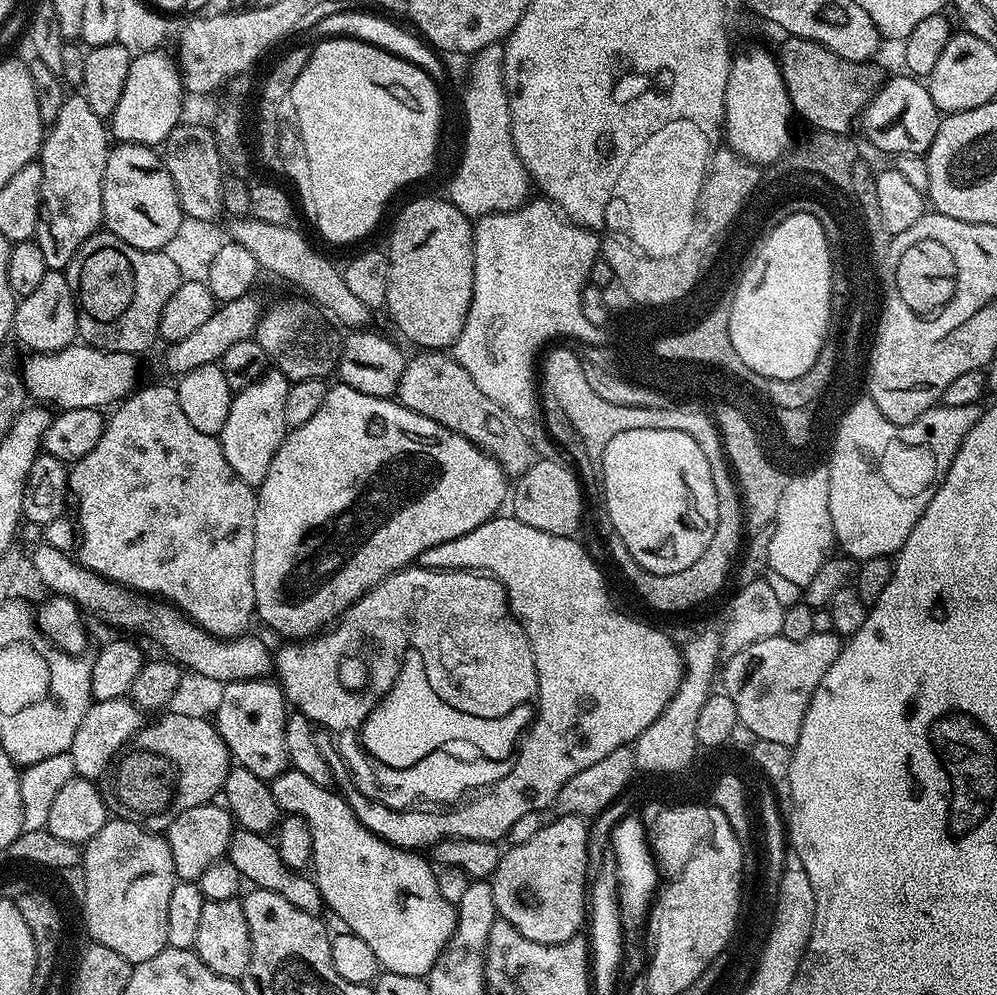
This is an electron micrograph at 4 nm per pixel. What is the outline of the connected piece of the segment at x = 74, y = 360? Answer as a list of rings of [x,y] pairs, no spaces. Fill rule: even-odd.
[[[77,342],[57,352],[37,352],[27,357],[22,377],[33,401],[56,410],[66,408],[107,409],[107,404],[132,395],[140,376],[140,364],[130,352],[107,352],[91,344]]]

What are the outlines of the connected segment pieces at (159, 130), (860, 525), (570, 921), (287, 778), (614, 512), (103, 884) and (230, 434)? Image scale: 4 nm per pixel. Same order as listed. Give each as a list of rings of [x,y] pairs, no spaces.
[[[155,50],[133,55],[130,74],[126,74],[126,86],[122,86],[122,98],[110,117],[110,132],[122,144],[163,145],[164,139],[181,123],[180,111],[184,108],[186,93],[177,63]]]
[[[876,403],[848,404],[848,418],[844,420],[839,439],[834,446],[834,454],[827,461],[830,478],[830,522],[832,535],[839,551],[857,562],[872,559],[875,556],[891,557],[910,538],[910,530],[922,518],[930,498],[944,483],[946,474],[966,438],[966,434],[975,426],[981,409],[975,404],[970,406],[946,406],[940,404],[926,410],[914,422],[895,424],[876,411]]]
[[[557,815],[555,819],[541,823],[534,838],[511,845],[490,878],[497,917],[510,922],[522,938],[543,944],[561,944],[581,935],[590,889],[589,821],[583,816]]]
[[[285,770],[270,787],[276,805],[281,813],[290,816],[301,816],[310,826],[312,839],[311,871],[314,881],[321,892],[323,903],[341,920],[343,927],[349,932],[358,934],[358,938],[372,947],[378,957],[381,969],[394,974],[410,974],[411,976],[427,977],[428,971],[434,966],[438,954],[442,954],[448,945],[448,939],[456,929],[456,905],[442,898],[438,888],[437,869],[427,859],[424,860],[417,851],[406,848],[395,848],[382,838],[378,838],[350,810],[339,791],[318,786],[306,774],[295,770]]]
[[[626,430],[626,434],[614,434],[614,438],[610,438],[602,466],[602,501],[608,511],[606,518],[633,558],[647,572],[659,576],[678,574],[686,570],[686,566],[694,566],[694,562],[702,558],[706,546],[710,546],[710,538],[714,538],[718,526],[718,494],[702,446],[682,430]]]
[[[109,818],[106,826],[94,834],[82,848],[82,869],[88,880],[88,925],[93,941],[110,946],[132,965],[154,958],[163,948],[168,947],[166,938],[166,906],[170,906],[170,894],[178,882],[174,870],[174,858],[163,835],[148,831],[143,824],[132,818],[116,820]]]
[[[269,370],[255,380],[250,386],[239,389],[233,395],[230,414],[226,414],[226,426],[222,426],[219,434],[222,454],[226,454],[226,462],[230,462],[230,470],[242,482],[258,486],[266,478],[266,470],[270,470],[270,462],[274,462],[274,454],[289,431],[286,422],[286,394],[288,393],[289,380],[277,370]]]

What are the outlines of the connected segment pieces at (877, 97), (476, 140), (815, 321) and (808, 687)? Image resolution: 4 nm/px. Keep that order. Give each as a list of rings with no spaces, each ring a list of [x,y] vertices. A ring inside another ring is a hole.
[[[911,75],[896,76],[893,80],[885,79],[880,89],[872,95],[868,105],[858,117],[858,128],[880,152],[892,152],[896,156],[914,154],[924,156],[938,134],[942,113],[934,106],[927,87]]]
[[[503,43],[491,44],[471,57],[472,73],[464,88],[464,153],[448,184],[447,199],[469,218],[512,212],[529,199],[530,177],[512,141],[508,95],[504,89]]]
[[[815,211],[793,214],[763,237],[761,246],[743,269],[740,285],[735,285],[735,296],[729,316],[730,342],[741,364],[766,379],[793,380],[806,374],[828,336],[832,298],[832,251],[828,244],[826,225]]]
[[[812,632],[810,638],[791,640],[779,635],[763,638],[760,642],[746,646],[733,656],[727,657],[722,668],[724,684],[722,691],[734,702],[734,710],[738,710],[738,721],[753,733],[755,739],[766,742],[782,742],[793,746],[798,742],[798,734],[802,734],[802,722],[806,718],[806,710],[810,706],[810,698],[814,698],[814,690],[818,690],[818,682],[826,678],[826,670],[834,666],[842,647],[841,637],[835,632]]]

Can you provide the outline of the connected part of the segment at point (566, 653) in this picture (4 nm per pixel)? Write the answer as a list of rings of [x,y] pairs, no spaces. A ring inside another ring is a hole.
[[[497,514],[491,520],[482,522],[482,526],[470,530],[470,534],[462,534],[462,538],[454,538],[450,542],[441,542],[439,546],[430,546],[430,550],[422,550],[422,554],[418,554],[415,567],[426,570],[459,568],[469,572],[482,572],[495,578],[504,587],[504,591],[508,593],[508,604],[512,607],[512,615],[520,621],[520,625],[524,627],[526,638],[530,642],[530,650],[534,654],[540,687],[544,688],[544,708],[540,708],[540,724],[536,724],[536,732],[532,732],[532,736],[528,736],[528,744],[524,744],[524,756],[520,756],[520,765],[506,780],[508,790],[516,790],[516,794],[508,796],[506,798],[508,804],[502,806],[500,810],[496,810],[486,822],[480,822],[478,828],[472,828],[472,830],[462,828],[460,832],[454,832],[454,834],[450,832],[450,840],[503,841],[508,835],[510,826],[514,826],[514,822],[518,822],[518,818],[522,818],[522,814],[543,813],[544,807],[547,804],[549,807],[555,801],[558,790],[562,790],[562,786],[566,782],[570,782],[570,778],[574,778],[574,774],[582,774],[582,770],[586,770],[586,766],[594,766],[594,762],[606,758],[606,754],[610,754],[610,750],[618,750],[635,742],[642,734],[642,730],[646,730],[646,726],[650,726],[650,722],[654,722],[658,718],[658,714],[662,714],[662,710],[666,710],[670,698],[674,698],[680,681],[684,679],[684,658],[678,644],[676,648],[675,642],[666,633],[659,632],[658,629],[651,628],[650,625],[643,624],[640,620],[631,620],[626,613],[619,612],[612,605],[599,566],[592,561],[591,554],[578,541],[579,539],[571,536],[555,536],[554,534],[546,534],[542,530],[534,530],[534,526],[526,526],[511,514]]]

